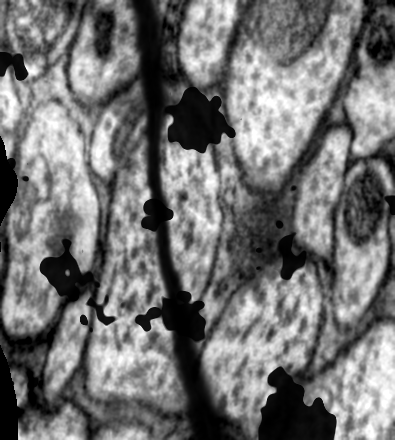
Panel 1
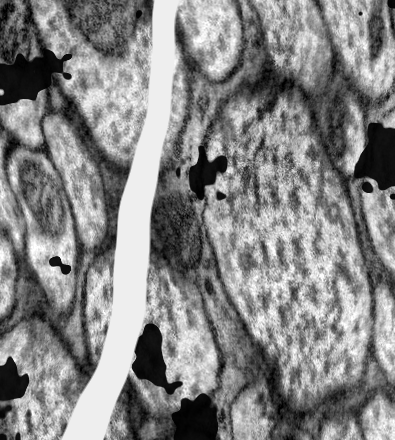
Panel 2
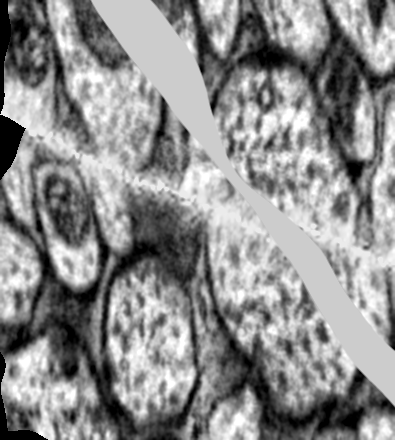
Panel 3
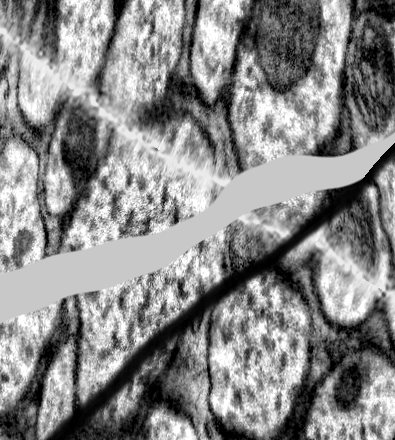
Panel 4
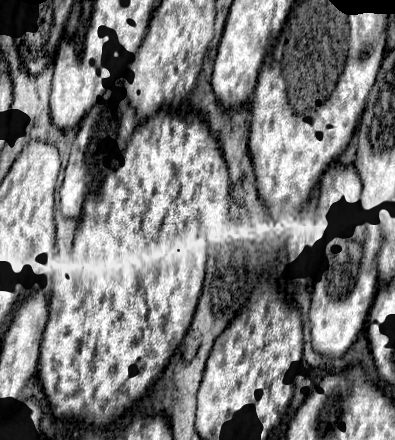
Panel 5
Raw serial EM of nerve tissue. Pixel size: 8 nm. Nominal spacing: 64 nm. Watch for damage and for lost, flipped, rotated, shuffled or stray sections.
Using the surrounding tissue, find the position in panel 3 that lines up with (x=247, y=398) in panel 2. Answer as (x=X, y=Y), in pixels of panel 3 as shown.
(x=225, y=408)

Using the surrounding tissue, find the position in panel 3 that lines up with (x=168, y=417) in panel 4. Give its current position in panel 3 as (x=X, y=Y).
(x=242, y=395)

